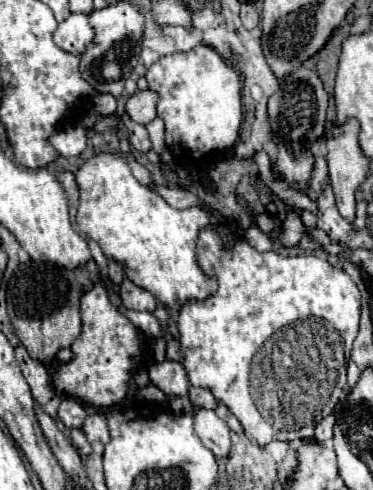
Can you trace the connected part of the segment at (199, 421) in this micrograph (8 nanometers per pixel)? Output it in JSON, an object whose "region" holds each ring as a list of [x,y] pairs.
{"region":[[[198,409],[194,413],[194,429],[204,443],[216,457],[228,457],[230,453],[230,429],[228,425],[218,419],[214,411]]]}

